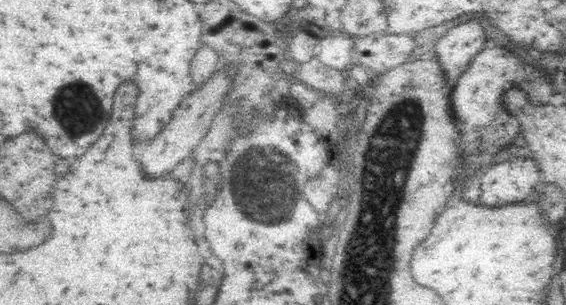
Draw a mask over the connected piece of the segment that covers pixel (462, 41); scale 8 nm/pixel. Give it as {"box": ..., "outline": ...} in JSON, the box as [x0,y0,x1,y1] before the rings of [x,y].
{"box":[436,21,486,81],"outline":[[[466,21],[462,25],[452,27],[436,45],[436,55],[446,69],[448,81],[464,73],[466,65],[472,61],[476,53],[480,53],[482,45],[486,43],[486,31],[480,21]]]}

